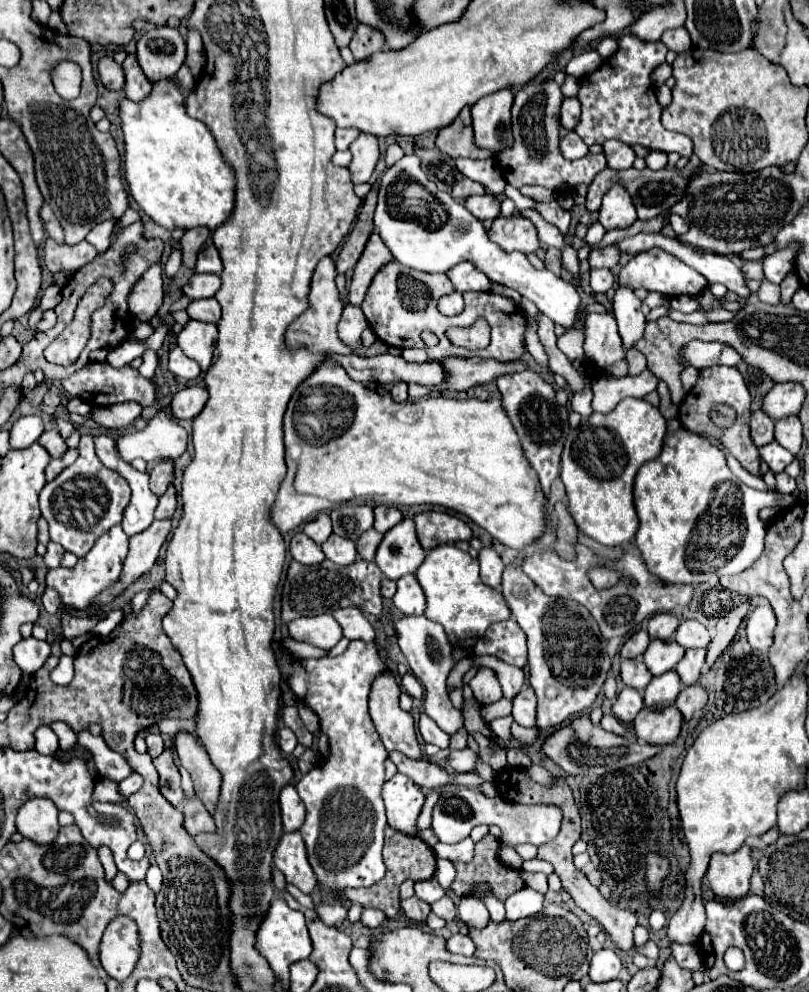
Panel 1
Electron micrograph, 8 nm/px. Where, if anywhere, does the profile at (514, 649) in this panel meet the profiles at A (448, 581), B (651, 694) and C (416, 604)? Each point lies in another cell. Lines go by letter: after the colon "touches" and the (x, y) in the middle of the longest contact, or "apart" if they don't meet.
A: touches (487, 629)
B: apart
C: apart

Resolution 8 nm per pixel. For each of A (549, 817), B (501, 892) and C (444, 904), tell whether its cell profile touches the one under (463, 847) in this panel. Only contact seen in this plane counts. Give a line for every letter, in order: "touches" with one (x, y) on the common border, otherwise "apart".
A: touches (455, 843)
B: touches (470, 860)
C: apart

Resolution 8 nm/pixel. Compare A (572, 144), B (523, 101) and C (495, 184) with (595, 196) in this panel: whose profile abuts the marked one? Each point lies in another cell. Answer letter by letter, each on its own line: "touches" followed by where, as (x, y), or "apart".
A: apart
B: touches (596, 174)
C: apart

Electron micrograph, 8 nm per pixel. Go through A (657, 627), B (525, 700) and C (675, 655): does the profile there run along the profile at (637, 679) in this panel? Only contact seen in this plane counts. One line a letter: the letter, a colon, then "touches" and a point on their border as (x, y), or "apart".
A: apart
B: apart
C: touches (646, 666)

